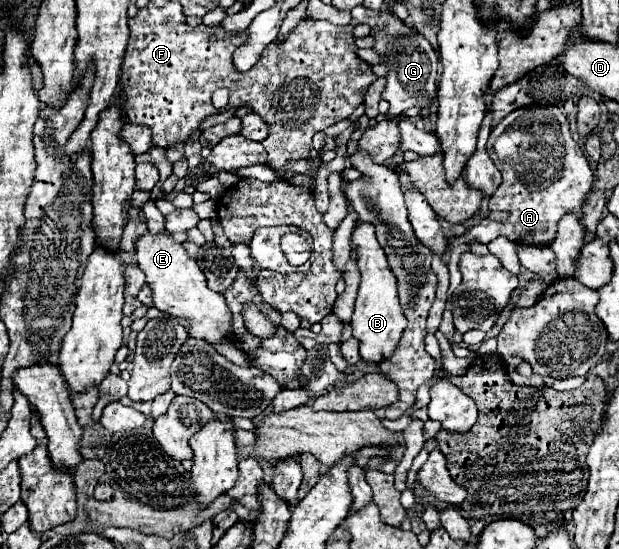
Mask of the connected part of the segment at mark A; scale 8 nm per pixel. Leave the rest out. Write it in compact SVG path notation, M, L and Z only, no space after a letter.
M549 106L549 110L521 108L505 116L505 120L491 130L487 154L503 174L503 182L491 196L489 208L505 210L509 212L509 218L505 222L481 222L451 244L451 258L447 262L451 274L449 292L461 284L459 258L461 254L469 252L471 242L489 244L491 240L505 236L517 244L549 246L555 240L557 224L565 214L573 212L579 220L583 218L581 208L587 194L593 190L595 174L583 156L583 150L571 138L569 122L557 106Z

